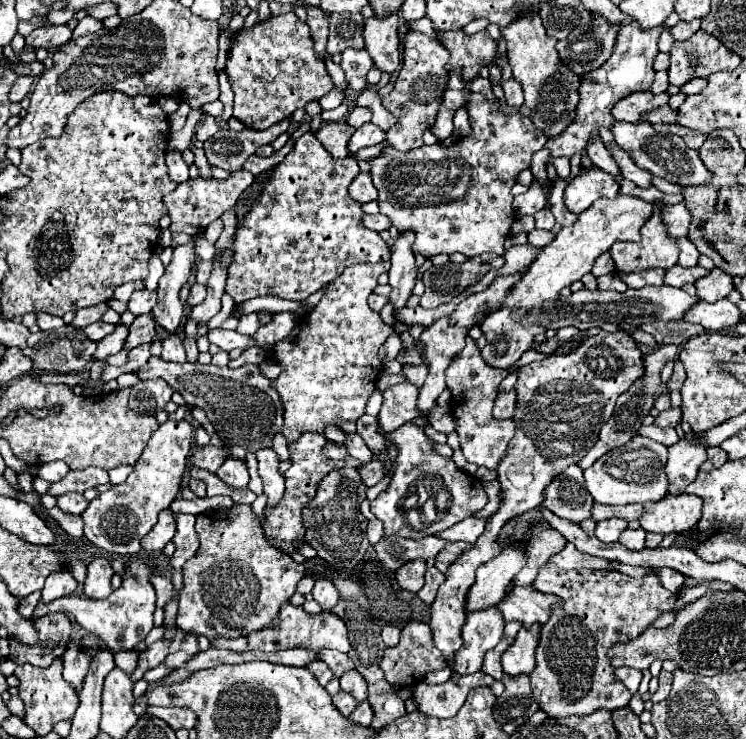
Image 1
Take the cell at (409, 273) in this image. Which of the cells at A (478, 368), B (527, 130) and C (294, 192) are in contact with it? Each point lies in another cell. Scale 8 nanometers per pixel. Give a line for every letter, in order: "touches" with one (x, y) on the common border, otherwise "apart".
A: apart
B: touches (415, 237)
C: touches (389, 251)

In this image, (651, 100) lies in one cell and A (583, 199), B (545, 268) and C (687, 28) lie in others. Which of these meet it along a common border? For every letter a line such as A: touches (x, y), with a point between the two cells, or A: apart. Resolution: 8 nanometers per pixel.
A: apart
B: apart
C: apart

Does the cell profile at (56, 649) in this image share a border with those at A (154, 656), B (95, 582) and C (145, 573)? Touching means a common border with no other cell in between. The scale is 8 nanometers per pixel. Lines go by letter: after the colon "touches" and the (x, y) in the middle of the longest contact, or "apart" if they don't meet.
A: apart
B: apart
C: touches (55, 611)

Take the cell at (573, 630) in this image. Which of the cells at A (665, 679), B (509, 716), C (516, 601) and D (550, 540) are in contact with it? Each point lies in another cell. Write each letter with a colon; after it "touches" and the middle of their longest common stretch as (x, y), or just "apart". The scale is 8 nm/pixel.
A: apart
B: touches (532, 692)
C: touches (548, 594)
D: touches (538, 571)

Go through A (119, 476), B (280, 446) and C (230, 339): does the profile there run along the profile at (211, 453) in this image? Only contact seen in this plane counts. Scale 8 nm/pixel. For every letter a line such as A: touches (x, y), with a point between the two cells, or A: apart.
A: apart
B: apart
C: apart

